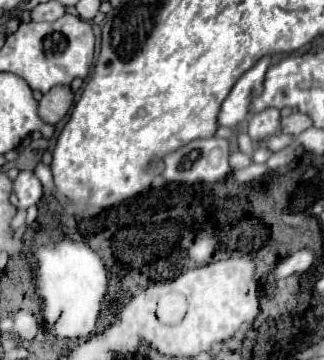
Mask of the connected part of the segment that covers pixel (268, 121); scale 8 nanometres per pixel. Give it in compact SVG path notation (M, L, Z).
M264 109L260 113L254 113L252 119L248 121L248 135L252 137L252 141L274 135L274 133L278 133L278 123L280 123L280 111Z

